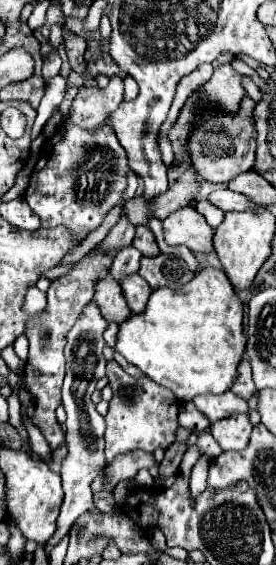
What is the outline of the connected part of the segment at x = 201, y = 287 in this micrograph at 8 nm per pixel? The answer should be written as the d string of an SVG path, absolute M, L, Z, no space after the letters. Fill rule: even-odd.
M203 268L179 292L169 288L155 290L147 310L133 314L119 326L115 350L153 382L169 388L179 402L191 402L199 394L231 390L245 344L243 302L237 298L225 272Z

